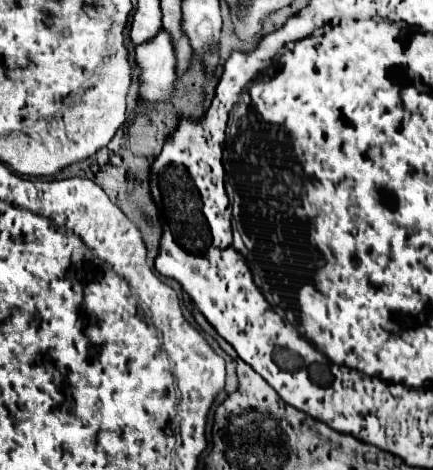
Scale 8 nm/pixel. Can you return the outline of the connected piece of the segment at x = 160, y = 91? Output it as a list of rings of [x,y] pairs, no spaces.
[[[165,27],[155,37],[137,45],[135,63],[141,69],[141,97],[149,103],[165,101],[173,95],[175,81],[175,47]]]

